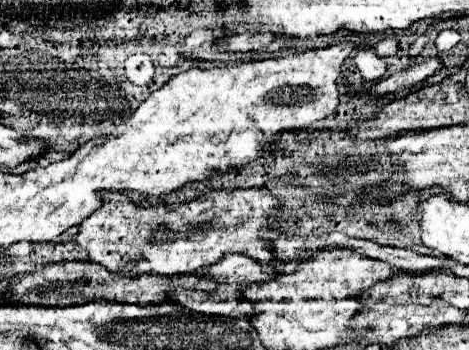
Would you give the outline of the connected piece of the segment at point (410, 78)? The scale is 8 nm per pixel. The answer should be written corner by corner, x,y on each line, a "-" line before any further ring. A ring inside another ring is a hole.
432,57
432,59
426,59
426,61
410,67
410,69
404,69
404,71
396,73
388,79
380,79
378,83
374,83
372,91
376,95
392,95
392,93
400,95
402,91
406,91
406,89
422,83
424,79
428,79
438,69
440,69
440,59

